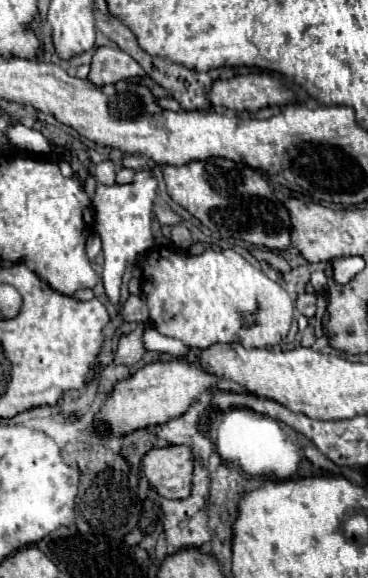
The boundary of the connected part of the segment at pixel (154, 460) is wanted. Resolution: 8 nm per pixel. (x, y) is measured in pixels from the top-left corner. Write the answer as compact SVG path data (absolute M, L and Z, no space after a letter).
M190 446L152 448L142 468L150 484L164 498L188 498L194 478L194 452Z

